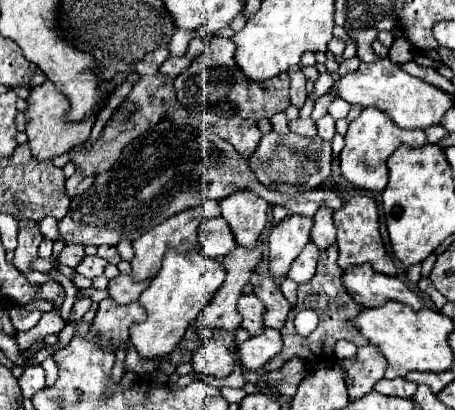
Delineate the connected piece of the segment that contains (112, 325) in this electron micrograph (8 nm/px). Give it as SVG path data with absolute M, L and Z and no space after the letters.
M110 297L100 301L100 309L90 325L90 333L94 337L102 337L108 343L126 343L128 341L128 329L134 323L142 323L146 319L146 311L140 307L140 303L130 305L114 305Z

